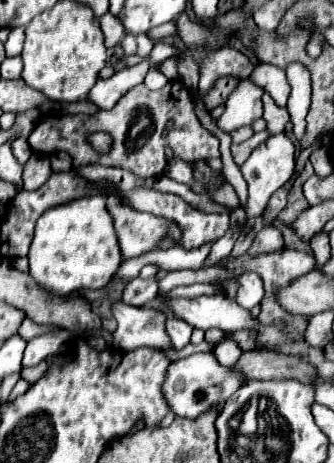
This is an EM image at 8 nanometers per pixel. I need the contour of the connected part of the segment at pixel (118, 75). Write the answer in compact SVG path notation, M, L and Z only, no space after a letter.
M144 58L136 66L130 66L130 68L124 68L120 72L114 72L114 76L108 78L108 80L98 80L92 86L86 102L92 102L94 106L98 106L102 110L104 108L106 110L112 108L132 86L144 82L144 76L146 76L148 68L150 68L150 60Z

